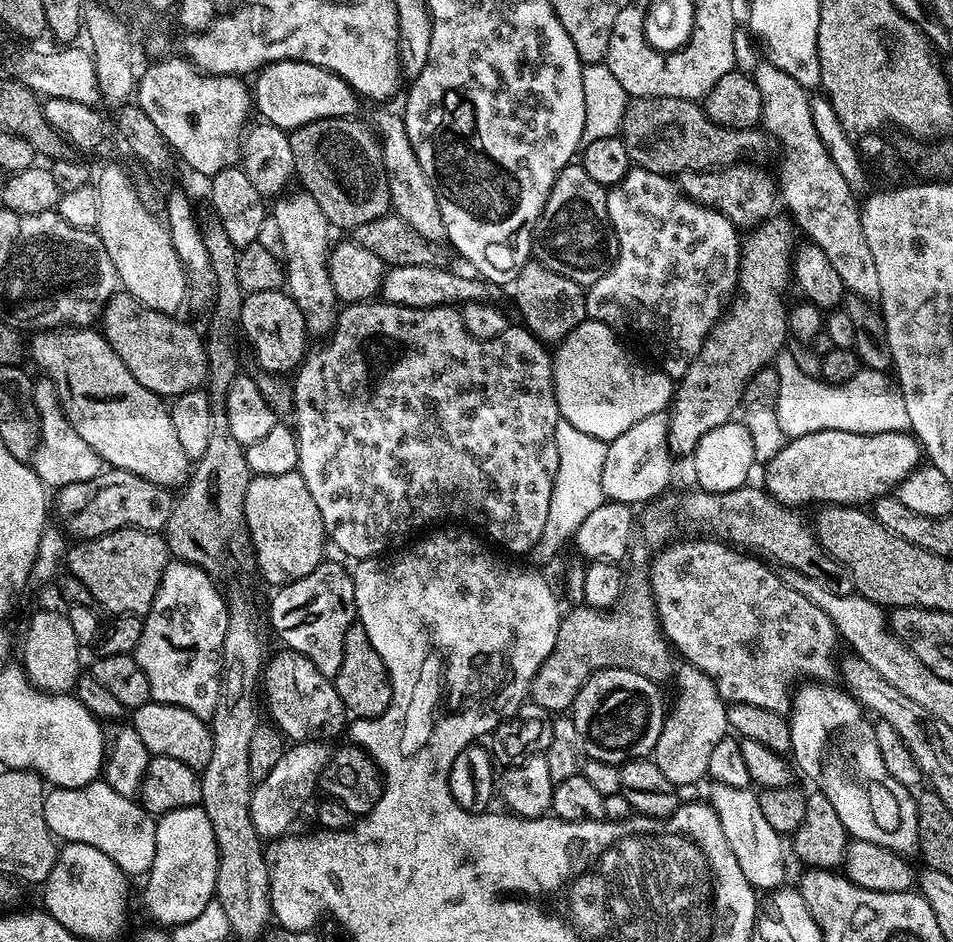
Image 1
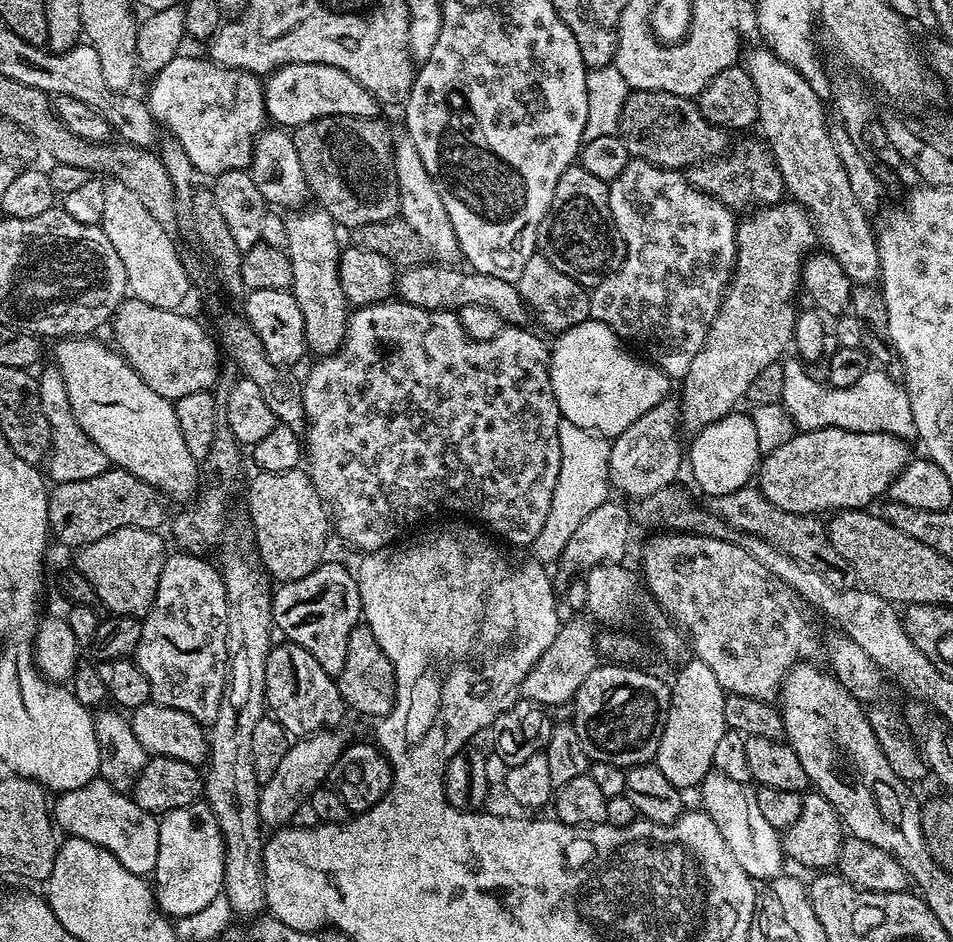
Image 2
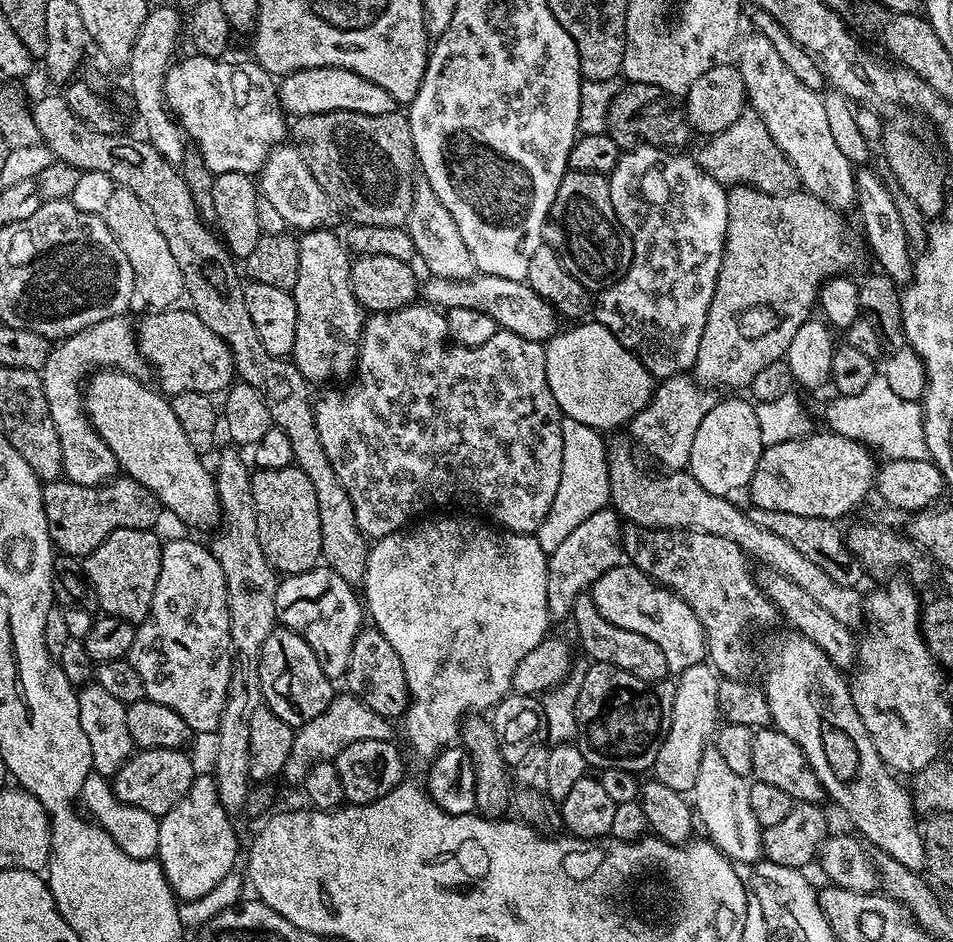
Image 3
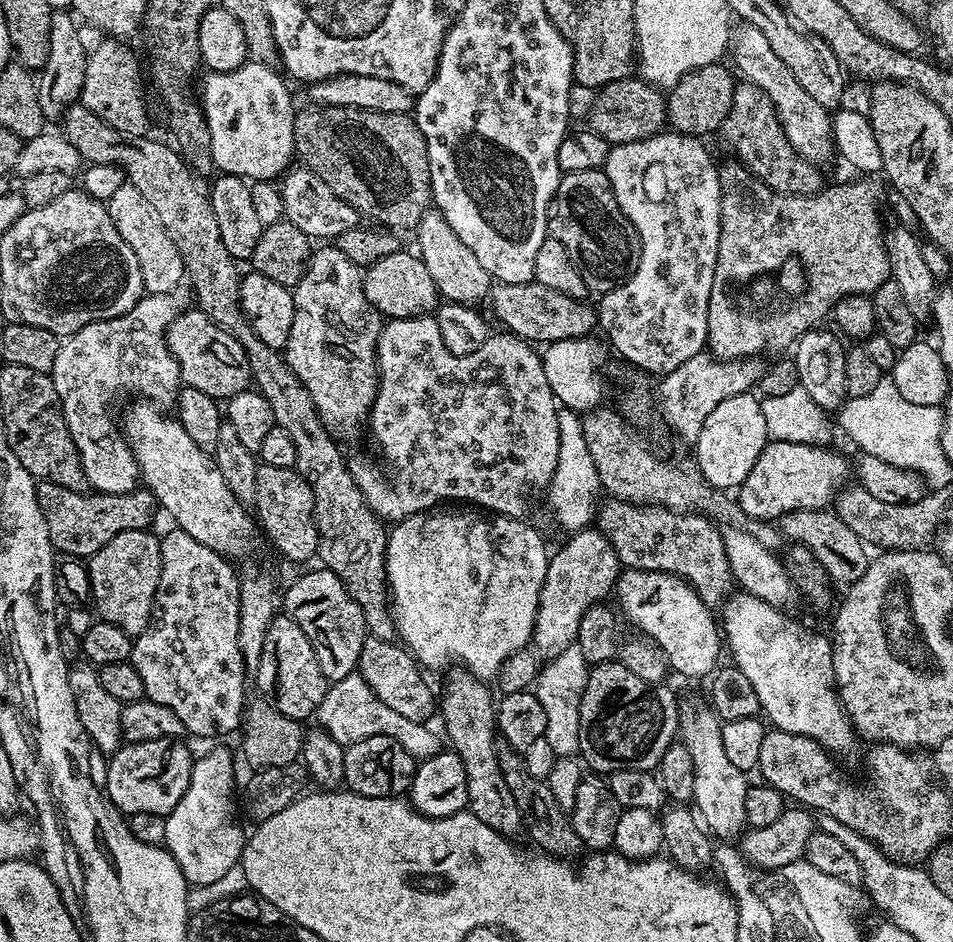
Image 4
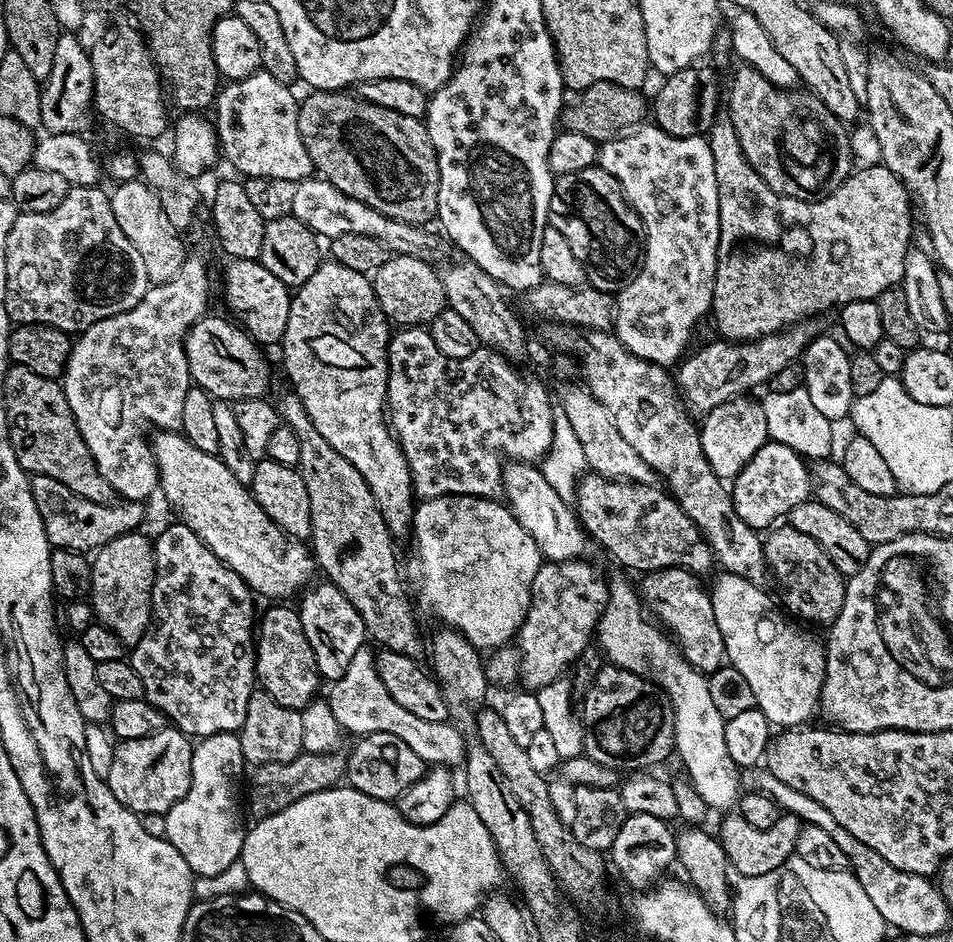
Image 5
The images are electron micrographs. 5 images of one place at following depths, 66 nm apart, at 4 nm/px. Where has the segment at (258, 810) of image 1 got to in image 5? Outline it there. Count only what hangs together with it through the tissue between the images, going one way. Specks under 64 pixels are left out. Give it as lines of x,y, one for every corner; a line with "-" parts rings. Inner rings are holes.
365,646
358,650
358,654
354,654
350,666
346,666
346,674
342,674
342,678
331,681
332,688
326,693
326,699
330,710
334,714
334,718
340,723
341,729
345,733
353,732
353,737
359,738
369,736
375,732
385,732
386,734
394,734
394,738
402,738
402,742
406,742
406,746
410,746
410,750
414,750
414,754
418,754
418,758
424,760
428,766
460,766
464,762
464,749
466,747
466,738
451,722
443,724
435,724
434,722
426,722
426,718
414,718
410,714
410,710
398,706
398,702
394,702
394,698
390,698
390,694
386,690
386,686
380,677
377,657
372,656
371,647

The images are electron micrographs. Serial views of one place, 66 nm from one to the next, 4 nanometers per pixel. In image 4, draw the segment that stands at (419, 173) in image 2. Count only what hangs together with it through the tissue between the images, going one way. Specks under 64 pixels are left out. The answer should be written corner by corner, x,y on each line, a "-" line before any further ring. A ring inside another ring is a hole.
424,212
416,223
414,235
416,244
420,247
418,255
423,260
426,270
430,270
430,278
434,278
437,293
445,301
476,306
479,305
479,300
489,299
494,287
492,276
486,270
486,266
482,266
482,262
474,258
474,250
470,250
470,246
466,246
466,242
462,242
462,238
458,238
454,230
450,230
450,222
446,222
441,212

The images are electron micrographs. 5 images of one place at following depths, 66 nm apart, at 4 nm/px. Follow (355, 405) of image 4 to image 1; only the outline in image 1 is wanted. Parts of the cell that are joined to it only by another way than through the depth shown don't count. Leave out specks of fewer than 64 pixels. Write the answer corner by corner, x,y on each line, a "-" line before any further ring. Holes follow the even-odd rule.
285,191
275,201
277,204
271,205
270,208
270,214
278,222
278,231
282,233
282,263
286,269
286,291
298,306
298,310
302,310
309,333
313,337
323,337
331,333
338,315
338,301
334,294
334,286
330,286
328,273
330,225
326,214
322,214
322,206
318,206
318,202
314,202
314,198
308,192
290,191

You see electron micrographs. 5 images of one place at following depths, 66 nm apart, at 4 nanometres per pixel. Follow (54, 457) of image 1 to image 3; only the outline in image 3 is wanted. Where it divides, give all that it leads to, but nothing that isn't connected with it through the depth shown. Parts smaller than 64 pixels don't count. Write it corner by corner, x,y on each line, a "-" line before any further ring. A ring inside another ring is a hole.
127,315
106,318
73,336
63,337
53,347
50,358
46,358
46,366
39,371
40,381
46,390
48,413
60,439
63,479
78,486
100,486
113,479
118,472
116,455
96,433
84,410
82,381
95,368
119,370
137,378
147,377
150,372
149,365
140,352
134,324
128,319

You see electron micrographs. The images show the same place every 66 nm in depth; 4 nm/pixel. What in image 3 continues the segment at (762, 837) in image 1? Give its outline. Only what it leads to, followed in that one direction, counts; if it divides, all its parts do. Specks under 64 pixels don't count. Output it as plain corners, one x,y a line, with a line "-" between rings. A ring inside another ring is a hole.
708,746
699,763
697,784
691,791
694,799
694,812
704,823
707,839
719,852
724,853
736,864
754,864
762,856
762,829
754,810
750,810
749,781
743,776
734,774
730,766
718,754
714,746

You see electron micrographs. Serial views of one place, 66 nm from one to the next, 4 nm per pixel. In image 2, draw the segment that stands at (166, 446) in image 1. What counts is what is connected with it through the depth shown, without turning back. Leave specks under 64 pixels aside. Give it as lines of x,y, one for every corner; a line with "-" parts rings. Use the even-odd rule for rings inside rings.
77,336
55,341
54,366
62,374
66,394
70,398
70,410
78,426
82,426
82,430
95,442
98,450
106,454
109,465
125,468
130,474
142,478
142,482
160,489
165,497
173,501
174,499
184,500
180,502
191,501
198,491
202,472
201,469
196,469
199,468
198,462
190,454
190,449
182,438
182,430
178,430
175,403
152,390
146,382
142,382
139,374
129,366
128,361
115,347
107,348
102,341
92,339
96,338

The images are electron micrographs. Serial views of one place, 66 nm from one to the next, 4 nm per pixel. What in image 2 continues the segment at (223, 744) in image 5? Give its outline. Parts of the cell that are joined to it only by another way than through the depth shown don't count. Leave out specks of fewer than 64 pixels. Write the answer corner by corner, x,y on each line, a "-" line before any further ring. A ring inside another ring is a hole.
197,802
163,813
158,834
154,891
160,911
179,918
202,910
224,886
224,835
207,803

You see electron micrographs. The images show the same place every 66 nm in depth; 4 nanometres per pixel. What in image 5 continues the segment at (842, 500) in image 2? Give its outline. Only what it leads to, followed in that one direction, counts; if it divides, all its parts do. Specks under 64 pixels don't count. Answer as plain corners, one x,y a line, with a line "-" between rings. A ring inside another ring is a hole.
767,442
731,481
730,491
738,518
742,518
746,526
768,530
777,522
783,521
794,506
809,499
813,491
810,468
805,457
790,450
790,446

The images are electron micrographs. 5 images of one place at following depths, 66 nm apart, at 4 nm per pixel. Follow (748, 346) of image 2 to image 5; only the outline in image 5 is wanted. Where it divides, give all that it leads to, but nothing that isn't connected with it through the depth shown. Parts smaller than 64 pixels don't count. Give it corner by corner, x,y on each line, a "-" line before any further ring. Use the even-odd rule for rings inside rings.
731,115
717,116
706,139
710,154
714,154
714,178
718,178
720,223
710,312
713,317
716,315
723,339
760,340
807,321
812,318
808,316
816,316
827,308
835,309
855,300
875,300
886,289
895,288
903,281
914,208
908,205
908,188
884,163
857,167
837,188
819,199
782,196
750,166

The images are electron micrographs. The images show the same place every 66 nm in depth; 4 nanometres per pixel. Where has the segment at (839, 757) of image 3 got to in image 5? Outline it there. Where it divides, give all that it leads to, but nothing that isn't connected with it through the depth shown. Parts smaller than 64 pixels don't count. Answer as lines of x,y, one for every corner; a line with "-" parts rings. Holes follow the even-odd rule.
721,571
719,575
710,584
711,605
714,607
718,630
722,633
725,657
729,665
745,675
746,682
754,692
757,707
770,724
788,730
809,723
814,712
817,713
821,690
824,688
827,647
823,639
800,628
802,626
799,623
796,625
786,621
787,615
774,609
773,600
761,585
726,571

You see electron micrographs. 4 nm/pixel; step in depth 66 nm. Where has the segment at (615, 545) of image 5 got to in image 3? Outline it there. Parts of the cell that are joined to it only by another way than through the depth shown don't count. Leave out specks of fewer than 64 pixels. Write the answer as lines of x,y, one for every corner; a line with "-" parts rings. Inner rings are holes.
628,526
622,532
622,552
625,557
636,567
643,570
651,580
656,581
657,584
663,588
669,588
672,592
676,592
686,602
686,606
690,606
690,610
694,610
694,614
698,618
698,622
702,622
704,633
706,634
706,646
708,647
707,659
710,661
712,668
716,670
721,677
730,680
743,680
751,677
752,672
752,648
748,645
748,631
751,628
768,628
775,620
778,620
778,613
776,607
769,602
766,594
756,585
756,578
753,569
748,569
750,565
749,557
744,555
742,549
734,546
734,542
729,542
727,538
718,538
714,534
706,534
705,532
691,532
689,528
638,528
635,526

